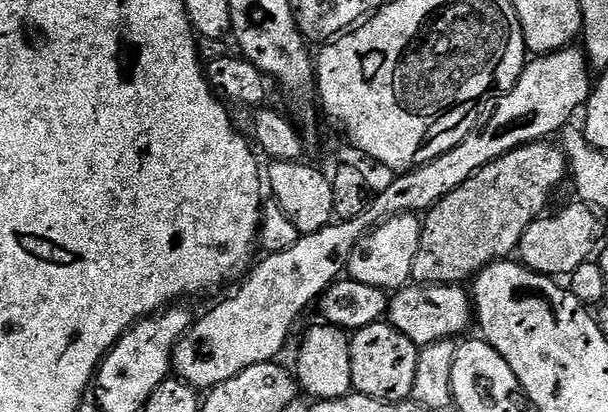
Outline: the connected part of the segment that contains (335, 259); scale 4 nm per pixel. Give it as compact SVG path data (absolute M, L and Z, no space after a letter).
M567 48L557 50L551 54L534 56L527 61L526 67L522 69L522 75L516 80L514 87L497 99L498 107L494 115L485 122L481 128L475 129L474 133L456 148L444 152L444 156L436 156L436 160L425 162L409 172L397 175L395 182L390 182L382 191L375 193L370 199L366 211L352 220L343 222L335 220L329 226L320 228L320 232L312 232L299 236L292 248L284 248L284 252L266 254L263 262L259 261L241 279L238 291L231 298L223 300L219 306L214 306L202 319L195 321L187 330L186 335L179 340L174 349L173 373L188 385L199 392L214 390L224 380L232 380L240 372L252 365L264 364L275 361L278 353L286 346L298 317L319 301L321 295L330 285L347 273L349 257L352 250L356 248L357 242L365 237L379 223L387 218L396 217L400 214L411 212L425 212L433 208L448 192L460 188L464 180L472 177L477 170L484 168L492 160L504 156L521 146L527 146L530 142L541 142L557 135L563 128L571 125L574 113L581 111L586 106L592 89L592 71L589 62L586 61L585 53L578 48Z

